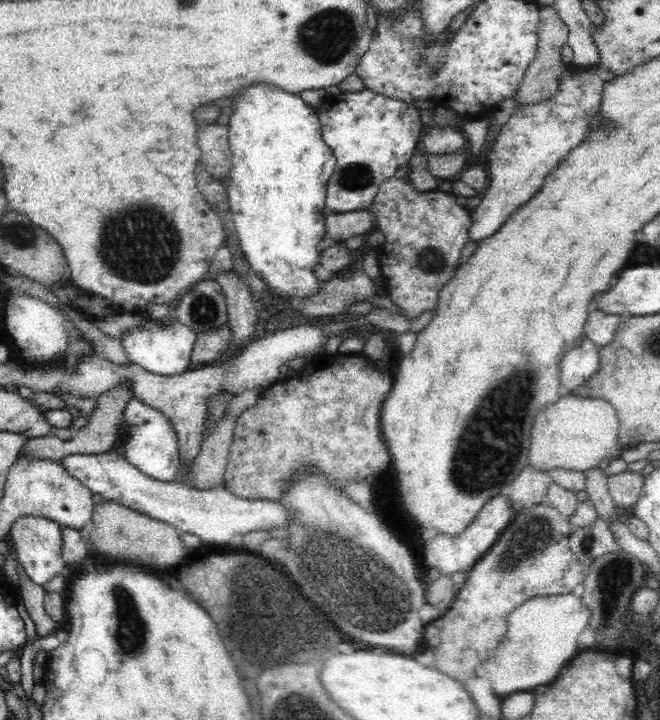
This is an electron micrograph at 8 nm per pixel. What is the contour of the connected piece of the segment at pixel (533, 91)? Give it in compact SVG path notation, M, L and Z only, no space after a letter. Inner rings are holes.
M553 5L539 7L538 28L538 50L513 96L516 106L519 104L538 103L542 99L553 97L555 92L558 91L559 79L562 78L563 72L569 67L560 57L561 48L567 42L568 29L558 16Z

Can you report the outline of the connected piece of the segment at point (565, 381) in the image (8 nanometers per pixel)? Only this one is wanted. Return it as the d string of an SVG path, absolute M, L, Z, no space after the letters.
M585 339L578 348L564 354L559 364L559 378L564 393L572 394L584 387L600 370L600 348Z

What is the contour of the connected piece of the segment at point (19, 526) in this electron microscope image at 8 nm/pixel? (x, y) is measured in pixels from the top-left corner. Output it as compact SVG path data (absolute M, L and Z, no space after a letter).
M38 516L18 518L12 525L10 532L18 562L21 564L23 573L36 586L43 587L52 578L68 573L66 562L61 553L62 539L60 529L61 526L53 520Z

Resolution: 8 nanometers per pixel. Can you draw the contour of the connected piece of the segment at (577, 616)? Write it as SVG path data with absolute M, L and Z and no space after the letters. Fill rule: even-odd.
M573 594L562 595L545 595L542 598L534 598L530 602L526 602L522 608L514 608L507 615L506 642L495 648L487 659L478 664L475 676L480 678L488 678L490 684L494 686L494 692L498 696L502 694L512 694L515 692L528 692L532 690L532 686L542 686L546 682L552 682L554 678L561 672L562 666L569 664L579 652L578 636L589 625L591 617L590 609L581 602L580 597Z

